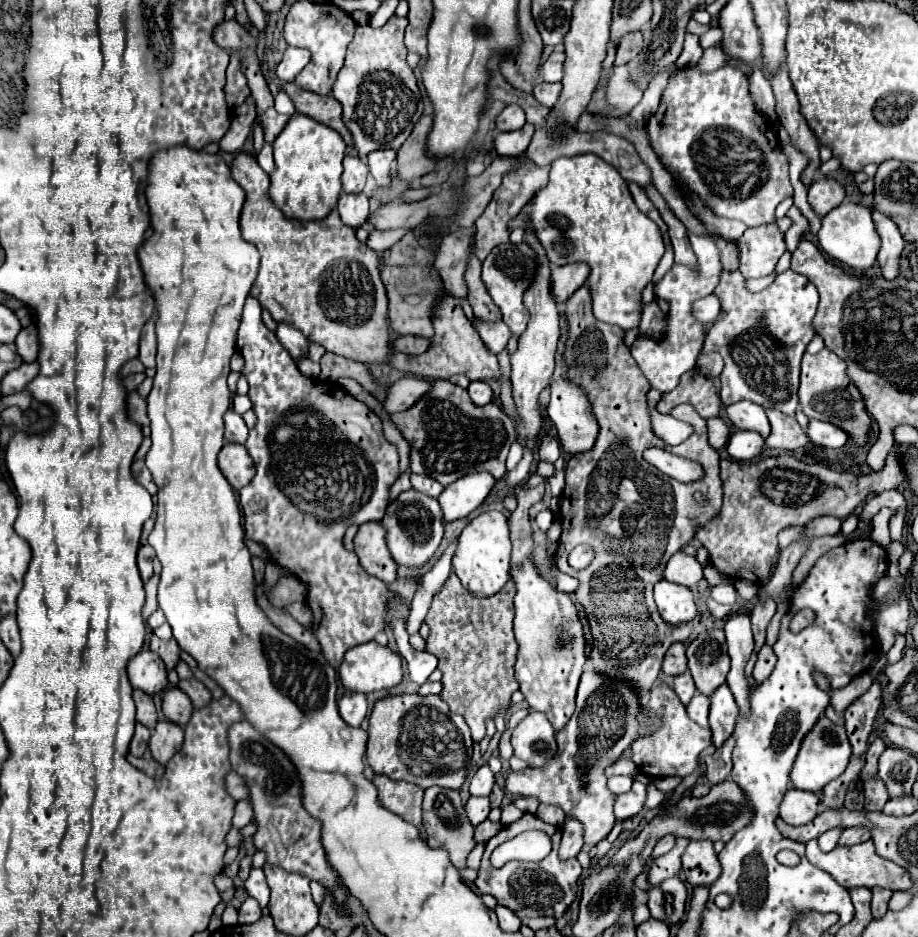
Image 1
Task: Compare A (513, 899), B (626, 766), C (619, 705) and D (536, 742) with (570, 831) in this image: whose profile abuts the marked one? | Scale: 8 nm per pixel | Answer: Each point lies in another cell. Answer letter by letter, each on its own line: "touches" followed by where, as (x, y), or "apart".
A: touches (558, 849)
B: apart
C: touches (581, 825)
D: apart

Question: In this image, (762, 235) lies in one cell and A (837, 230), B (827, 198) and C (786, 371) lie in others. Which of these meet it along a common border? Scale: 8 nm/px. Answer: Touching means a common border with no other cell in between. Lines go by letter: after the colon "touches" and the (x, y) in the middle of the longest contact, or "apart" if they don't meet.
A: apart
B: apart
C: touches (742, 274)

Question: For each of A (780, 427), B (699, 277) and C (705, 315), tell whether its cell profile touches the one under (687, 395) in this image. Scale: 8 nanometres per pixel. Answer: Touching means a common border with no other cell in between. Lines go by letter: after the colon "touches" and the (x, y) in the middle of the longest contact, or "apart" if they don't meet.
A: apart
B: touches (679, 381)
C: apart

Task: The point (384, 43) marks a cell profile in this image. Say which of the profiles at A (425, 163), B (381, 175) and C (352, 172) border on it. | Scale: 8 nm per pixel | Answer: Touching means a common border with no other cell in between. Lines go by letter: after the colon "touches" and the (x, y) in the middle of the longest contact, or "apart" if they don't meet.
A: touches (410, 133)
B: touches (380, 149)
C: touches (357, 154)

